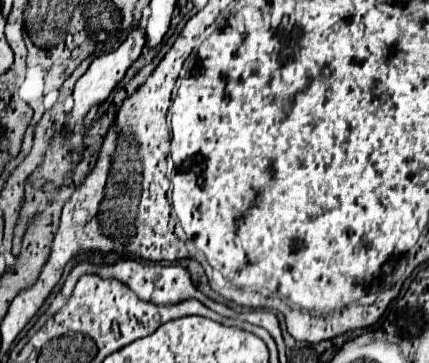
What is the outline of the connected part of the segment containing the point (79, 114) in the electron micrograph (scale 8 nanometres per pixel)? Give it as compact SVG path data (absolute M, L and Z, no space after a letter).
M135 23L135 25L131 27L127 39L119 45L119 49L115 49L115 51L111 51L111 53L103 53L103 55L99 55L99 57L95 57L95 59L91 61L89 69L87 69L87 71L81 75L81 79L75 83L75 91L73 91L75 105L73 105L71 113L67 115L69 127L73 127L73 125L77 125L81 119L85 119L91 107L101 105L101 103L109 97L109 93L111 93L111 91L117 87L117 83L125 77L125 71L129 69L129 65L141 55L143 47L145 47L145 41L147 41L147 37L145 37L145 31L143 31L141 23Z

